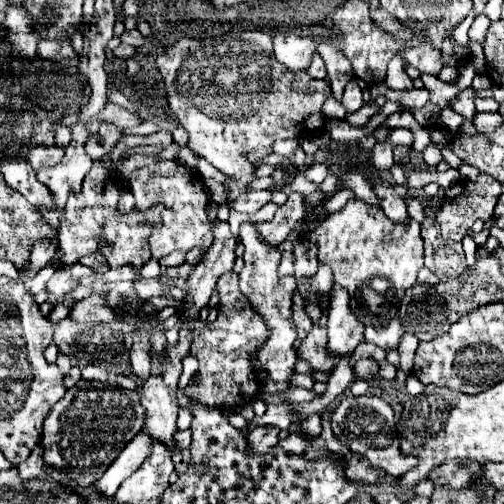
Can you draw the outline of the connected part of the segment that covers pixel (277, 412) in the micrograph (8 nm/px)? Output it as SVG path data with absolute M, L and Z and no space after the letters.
M266 404L266 414L264 416L256 416L252 420L248 420L248 424L244 428L240 428L240 432L248 434L250 430L258 428L258 426L276 426L280 430L286 430L290 426L290 414L286 404Z

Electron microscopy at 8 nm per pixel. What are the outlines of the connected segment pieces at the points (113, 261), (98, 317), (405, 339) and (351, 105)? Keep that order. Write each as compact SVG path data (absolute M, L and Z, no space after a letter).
M94 160L90 172L82 182L82 188L78 192L72 192L72 198L68 198L66 210L60 218L58 240L66 262L74 264L86 254L100 252L112 270L120 270L128 264L140 270L150 260L148 238L152 234L152 228L162 226L162 192L158 192L158 204L150 206L148 210L132 208L130 212L120 212L118 202L126 190L130 188L118 186L116 172L106 170L100 160Z
M92 294L74 304L70 318L76 322L110 322L118 318L118 310L108 304L104 294Z
M406 333L401 338L398 348L400 353L399 368L406 374L410 374L413 368L413 361L416 348L418 348L419 340L414 334Z
M350 80L350 82L346 84L344 96L342 96L342 106L346 108L346 112L356 112L356 110L360 110L360 108L364 106L362 90L360 90L360 86L358 86L354 80Z

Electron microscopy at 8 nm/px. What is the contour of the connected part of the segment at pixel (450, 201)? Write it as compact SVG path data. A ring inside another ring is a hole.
M480 174L478 180L474 180L474 182L460 180L454 186L450 186L444 192L440 210L436 214L436 222L442 228L443 238L459 242L466 236L468 228L472 228L472 224L476 220L490 220L492 212L494 212L494 206L500 198L500 192L502 192L502 184L488 174Z

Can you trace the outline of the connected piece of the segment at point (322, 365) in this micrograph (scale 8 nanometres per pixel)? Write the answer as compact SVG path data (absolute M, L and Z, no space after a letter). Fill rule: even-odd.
M326 316L320 320L320 324L314 324L308 338L298 348L298 358L306 360L314 370L332 370L334 358L326 354Z

